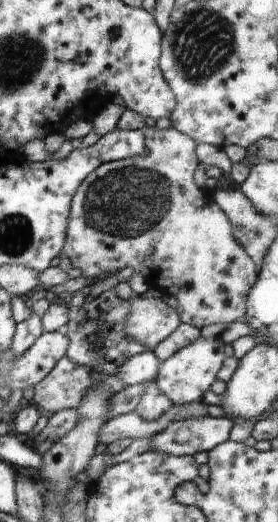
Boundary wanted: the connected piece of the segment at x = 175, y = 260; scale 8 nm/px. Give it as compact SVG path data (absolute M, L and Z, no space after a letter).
M144 126L141 131L145 140L141 155L102 164L76 189L70 208L64 255L70 258L72 267L79 268L82 276L91 281L108 272L132 268L134 273L149 280L149 288L174 295L178 301L175 310L180 314L182 323L200 330L218 322L230 325L248 310L248 294L257 282L258 266L231 236L231 222L220 210L221 206L212 202L210 208L210 200L194 184L198 158L193 138L174 127Z

